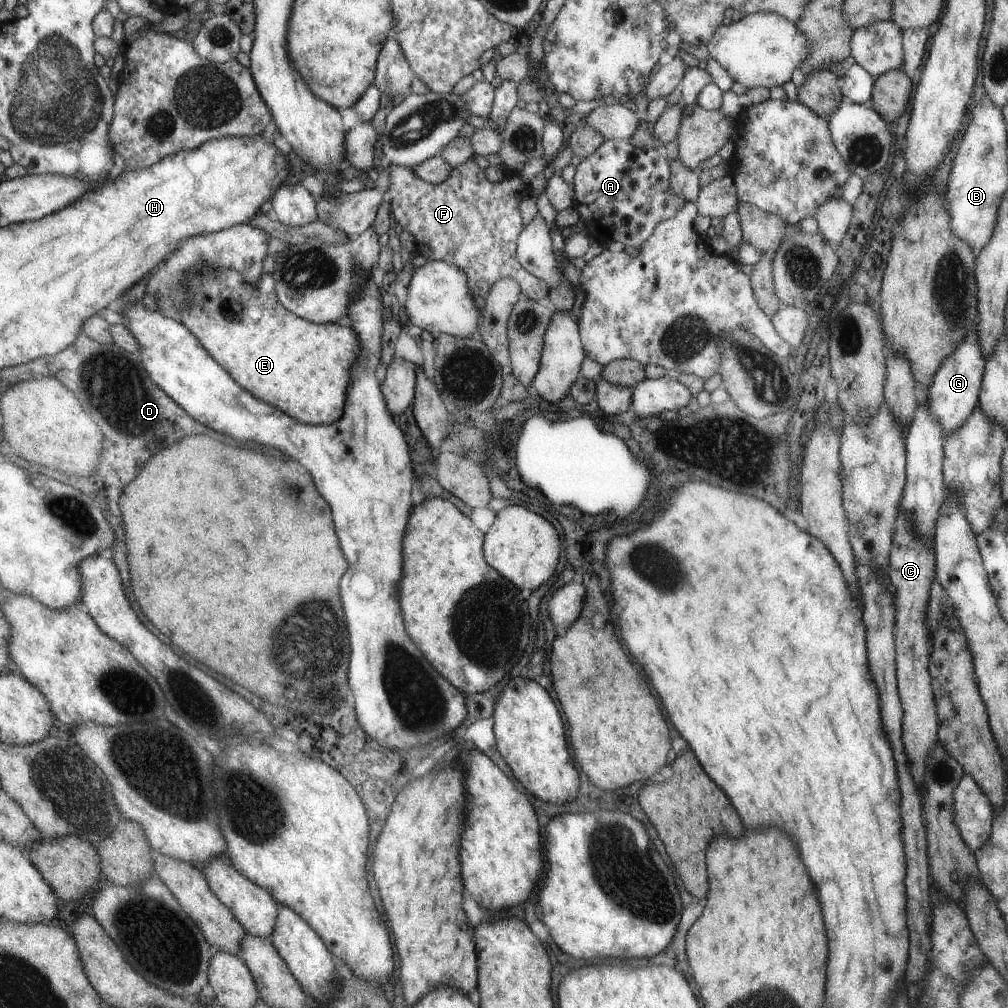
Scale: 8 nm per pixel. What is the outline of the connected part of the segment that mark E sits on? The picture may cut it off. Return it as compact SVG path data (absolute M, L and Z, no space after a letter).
M202 269L199 272L189 272L186 279L189 290L189 296L193 300L189 300L189 308L181 308L181 324L185 325L185 328L189 329L189 332L193 333L193 336L197 337L197 340L204 345L204 348L208 351L209 356L213 360L217 361L217 364L221 365L221 368L228 372L229 376L233 378L237 384L240 384L242 389L246 389L249 393L257 398L257 400L264 401L265 404L272 405L273 408L281 410L281 412L287 414L289 417L293 417L295 420L300 421L307 425L328 425L335 423L337 418L341 418L344 414L344 403L346 402L346 396L348 394L348 387L352 380L352 367L356 364L357 359L360 358L361 348L360 340L357 334L349 327L340 327L337 323L313 323L305 322L301 317L295 316L292 312L289 312L284 305L280 304L278 297L276 296L275 280L269 273L261 275L261 280L257 280L255 284L245 282L241 278L240 273L235 270L228 271L205 271Z

